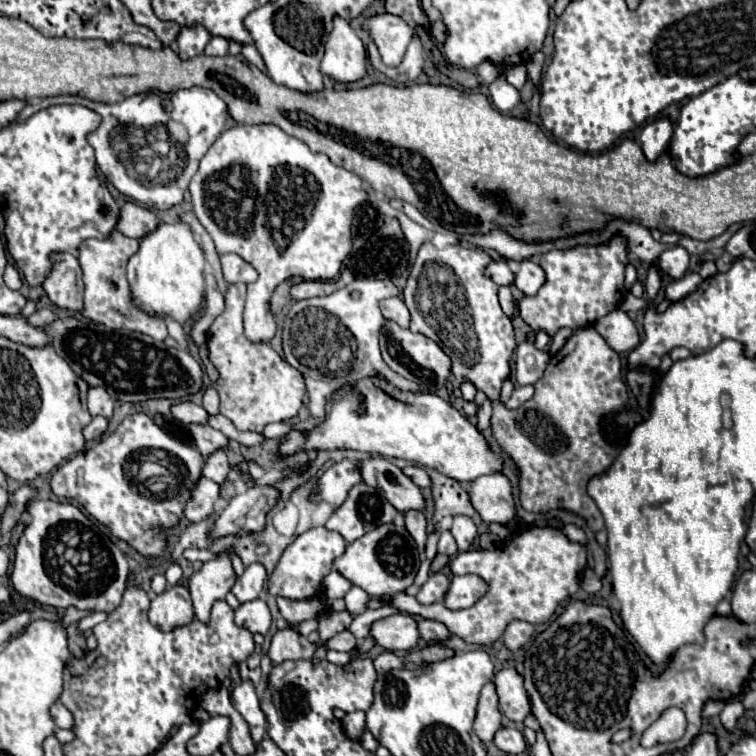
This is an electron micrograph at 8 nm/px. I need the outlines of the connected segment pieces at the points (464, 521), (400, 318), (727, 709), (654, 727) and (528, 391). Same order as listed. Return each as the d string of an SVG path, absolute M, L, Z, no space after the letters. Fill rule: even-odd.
M456 516L450 532L456 538L456 544L458 544L460 552L470 550L474 546L474 542L476 542L476 536L478 536L476 526L468 516Z
M398 296L382 300L380 302L380 310L382 310L382 314L384 314L386 320L398 322L400 328L408 328L410 326L410 312L408 312L406 304Z
M730 702L730 704L724 706L724 710L722 710L722 714L720 714L720 722L722 722L722 726L724 726L730 734L734 734L736 720L738 720L742 714L744 714L742 702Z
M671 707L648 727L643 733L640 744L652 747L659 743L667 743L680 739L686 730L686 716L682 710Z
M518 386L518 388L512 392L510 400L506 402L506 408L514 410L514 408L518 408L520 404L524 404L526 400L530 400L530 396L534 396L534 386Z

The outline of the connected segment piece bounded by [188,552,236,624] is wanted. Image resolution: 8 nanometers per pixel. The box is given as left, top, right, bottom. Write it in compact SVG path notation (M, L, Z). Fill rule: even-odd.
M222 552L216 560L204 562L204 566L194 572L188 582L188 590L194 604L194 616L206 624L210 618L212 604L216 600L224 600L224 596L232 590L234 582L236 574L226 552Z

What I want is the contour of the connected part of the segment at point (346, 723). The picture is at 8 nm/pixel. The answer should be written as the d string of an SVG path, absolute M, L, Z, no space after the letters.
M350 712L342 718L342 728L350 740L358 740L366 730L366 714L364 712Z

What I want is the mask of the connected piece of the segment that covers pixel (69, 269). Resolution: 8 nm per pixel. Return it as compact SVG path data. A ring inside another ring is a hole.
M66 252L62 256L54 256L54 272L44 282L44 290L58 308L78 312L84 308L82 268L74 254Z

